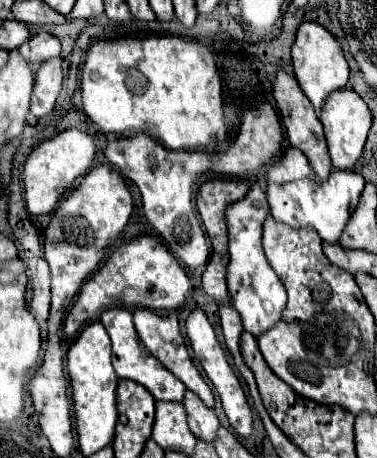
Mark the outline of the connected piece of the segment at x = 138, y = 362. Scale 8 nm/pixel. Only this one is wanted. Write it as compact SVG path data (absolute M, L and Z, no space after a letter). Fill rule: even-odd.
M124 308L108 310L100 316L100 322L104 324L104 328L112 340L112 352L114 352L112 366L114 366L118 378L126 378L126 380L142 384L158 402L182 402L184 400L184 394L186 394L184 384L172 372L168 372L154 356L148 354L144 344L138 340L138 334L132 324L132 314L128 310L124 310Z

